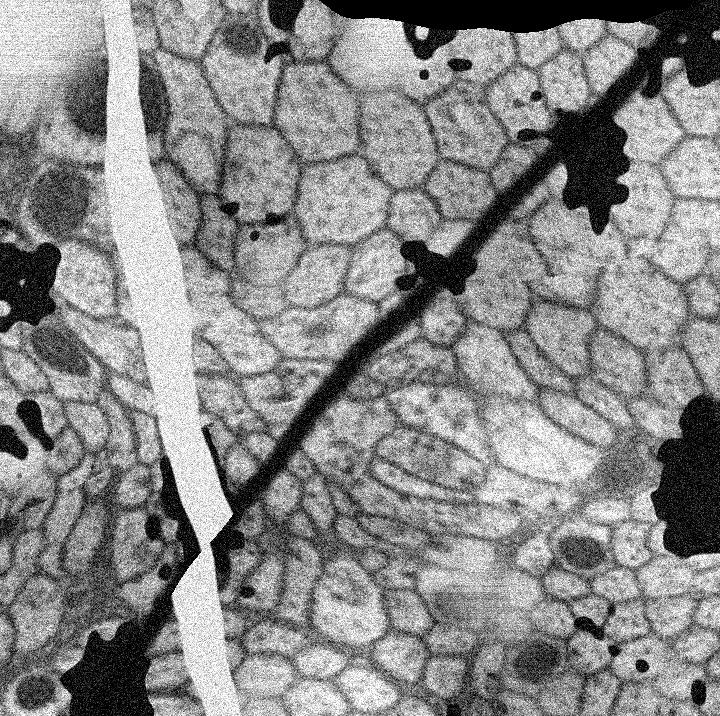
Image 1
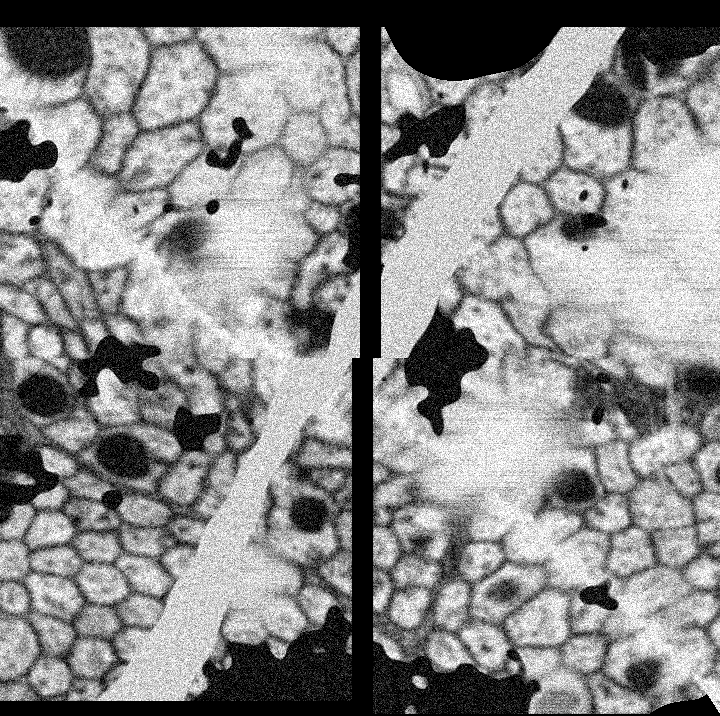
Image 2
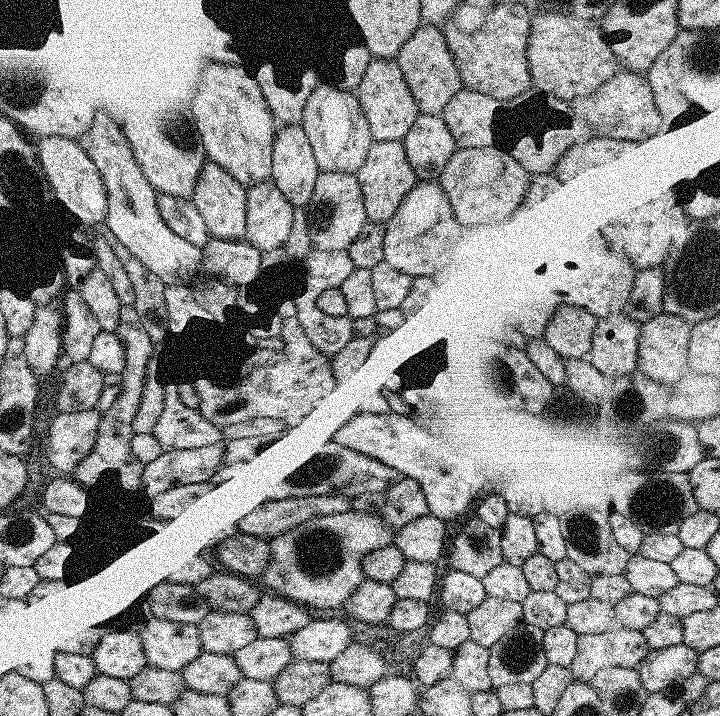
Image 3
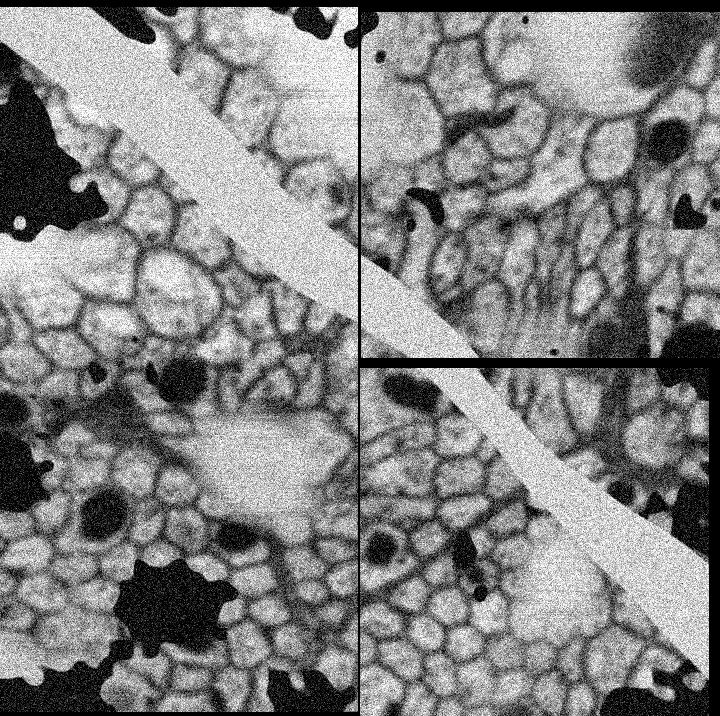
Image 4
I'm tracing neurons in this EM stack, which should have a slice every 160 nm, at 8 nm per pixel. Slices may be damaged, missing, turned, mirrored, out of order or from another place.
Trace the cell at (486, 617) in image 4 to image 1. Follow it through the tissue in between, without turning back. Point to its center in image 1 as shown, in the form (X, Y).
(168, 715)

